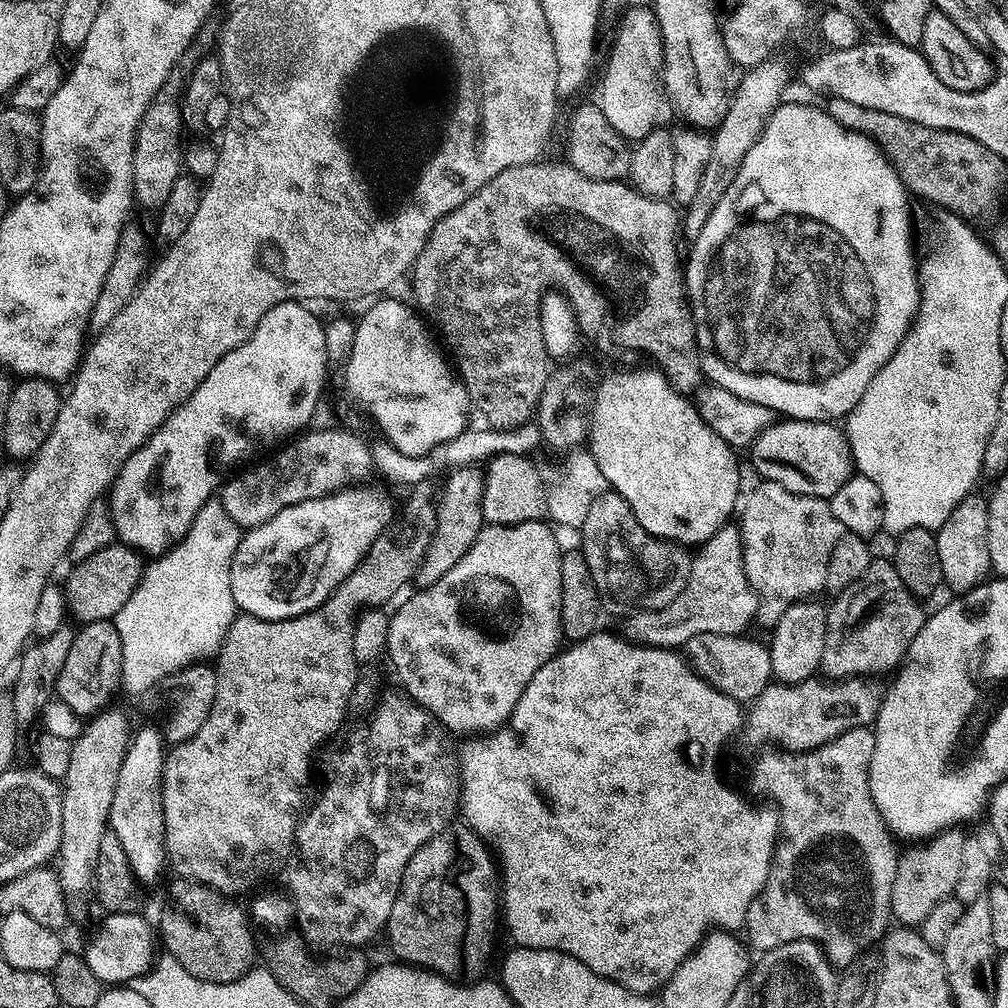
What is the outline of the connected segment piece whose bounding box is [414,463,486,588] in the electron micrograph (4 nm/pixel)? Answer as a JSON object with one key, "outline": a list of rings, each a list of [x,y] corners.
{"outline":[[[475,463],[464,467],[453,467],[448,472],[448,481],[441,487],[438,492],[438,523],[435,525],[430,536],[427,551],[416,569],[414,577],[415,583],[420,588],[429,588],[446,574],[474,546],[474,538],[483,530],[486,523],[482,514],[482,494],[484,493],[484,473],[483,467]]]}

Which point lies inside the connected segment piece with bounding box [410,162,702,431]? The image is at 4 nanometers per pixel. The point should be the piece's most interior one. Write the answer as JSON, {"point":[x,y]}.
{"point":[480,276]}

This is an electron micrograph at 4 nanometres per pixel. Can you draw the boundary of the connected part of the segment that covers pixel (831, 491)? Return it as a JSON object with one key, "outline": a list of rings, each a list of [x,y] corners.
{"outline":[[[777,421],[750,448],[752,462],[764,480],[785,486],[792,493],[830,500],[854,474],[852,451],[845,431],[831,421]]]}

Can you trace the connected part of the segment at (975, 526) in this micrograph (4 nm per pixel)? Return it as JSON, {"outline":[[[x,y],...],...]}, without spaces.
{"outline":[[[970,494],[962,502],[958,502],[958,506],[950,514],[950,518],[946,518],[946,522],[942,522],[942,526],[935,529],[937,542],[938,559],[941,563],[941,574],[943,583],[953,588],[953,593],[963,594],[972,588],[977,588],[979,584],[989,579],[992,572],[992,563],[990,562],[990,550],[988,549],[988,502],[982,495]]]}

